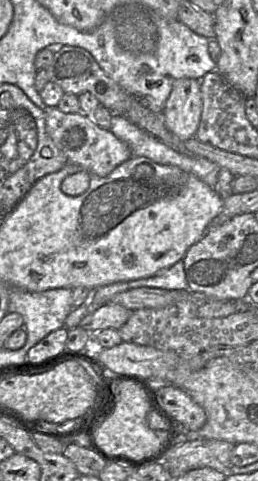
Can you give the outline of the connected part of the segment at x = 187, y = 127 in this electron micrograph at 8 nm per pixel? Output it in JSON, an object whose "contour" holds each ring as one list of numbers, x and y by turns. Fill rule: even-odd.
{"contour":[[181,78,174,82,163,115,167,129,181,140,196,135,203,109,201,81]]}

